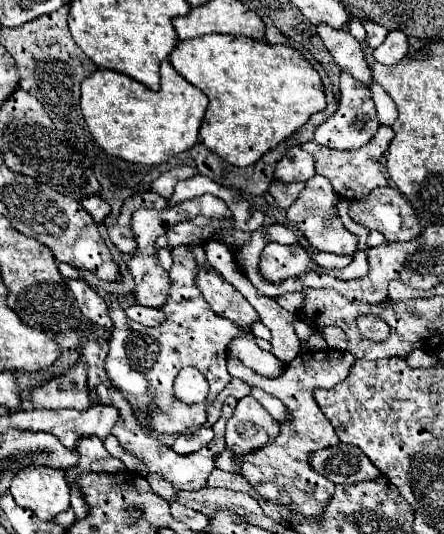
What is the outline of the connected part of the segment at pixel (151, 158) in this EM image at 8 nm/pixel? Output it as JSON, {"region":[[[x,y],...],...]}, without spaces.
{"region":[[[162,61],[162,87],[158,91],[118,71],[98,69],[84,79],[80,97],[84,121],[96,143],[108,155],[142,165],[164,163],[194,147],[206,105],[208,97],[180,77],[170,61]]]}

